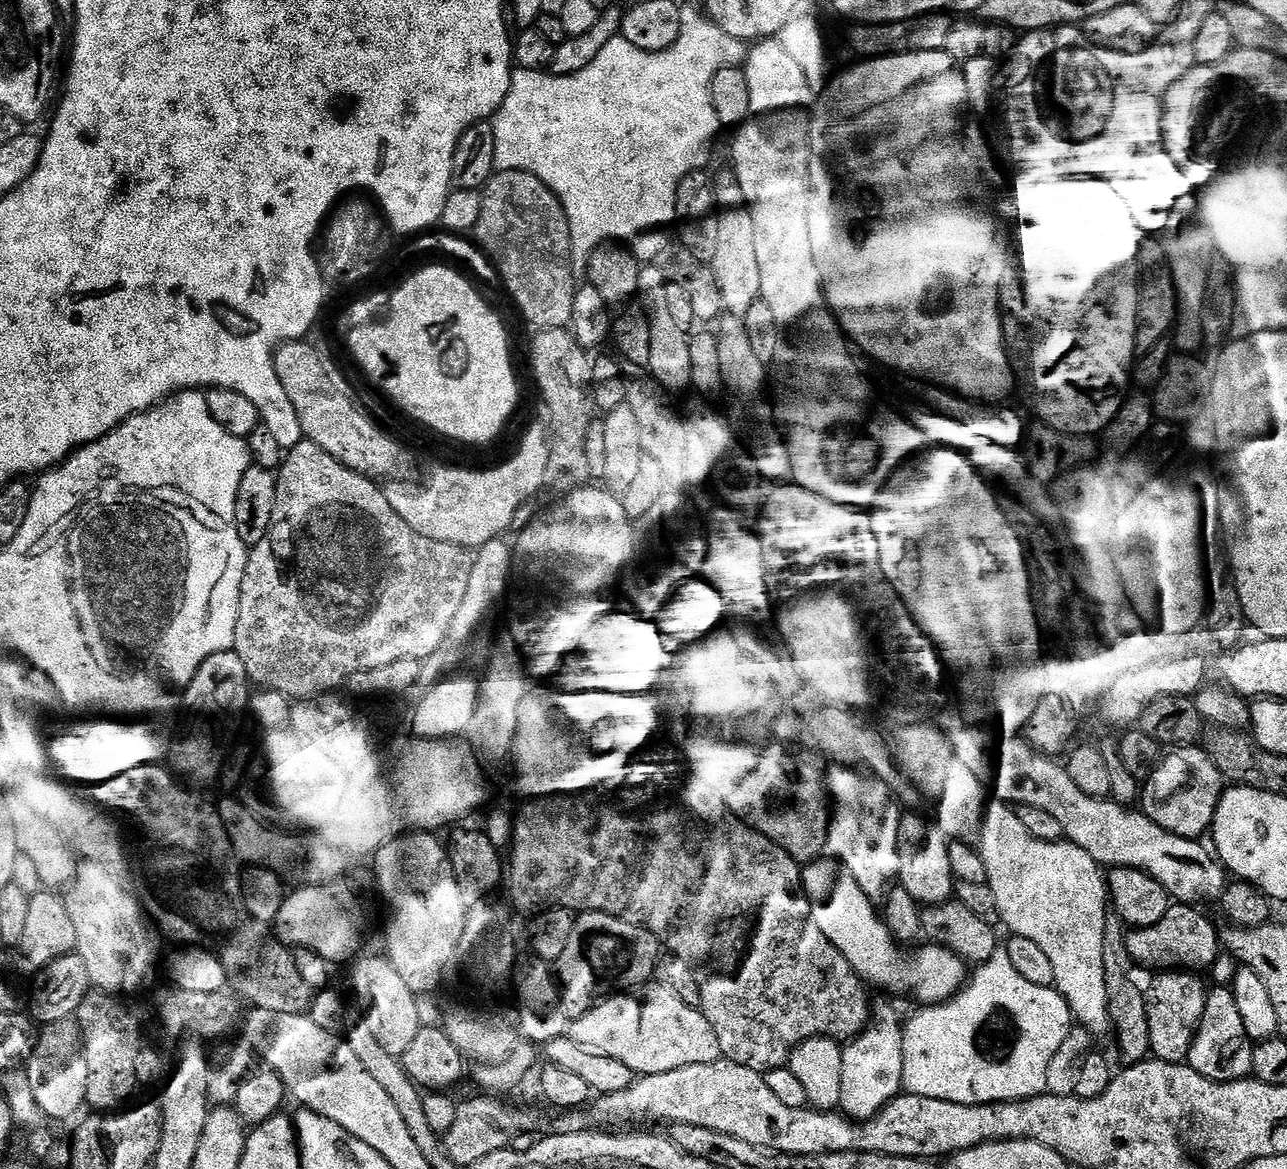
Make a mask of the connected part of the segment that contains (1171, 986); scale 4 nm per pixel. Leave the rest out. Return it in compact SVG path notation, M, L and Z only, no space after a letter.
M1168 970L1168 973L1162 975L1159 980L1155 981L1152 996L1154 1007L1151 1015L1151 1053L1155 1059L1164 1061L1174 1061L1183 1063L1187 1058L1188 1050L1194 1044L1196 1029L1199 1027L1204 1018L1205 1007L1208 1004L1208 986L1205 986L1203 980L1194 975L1190 970Z

